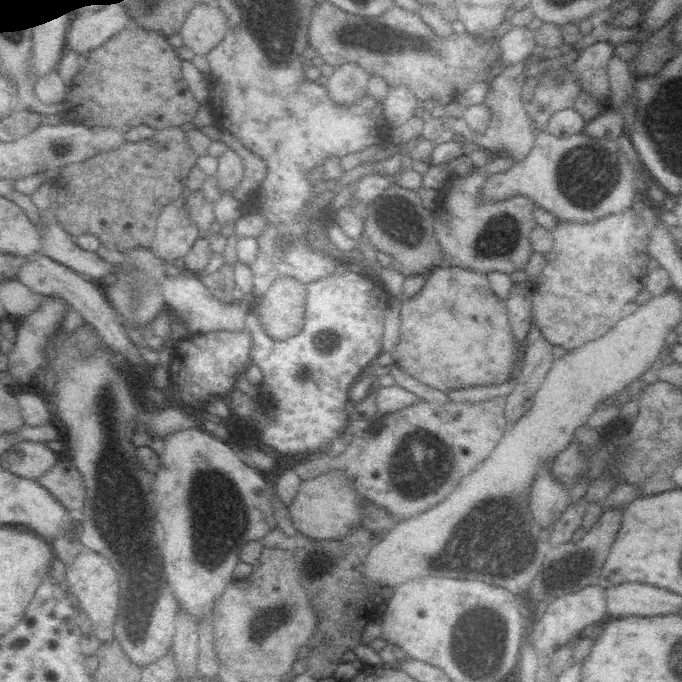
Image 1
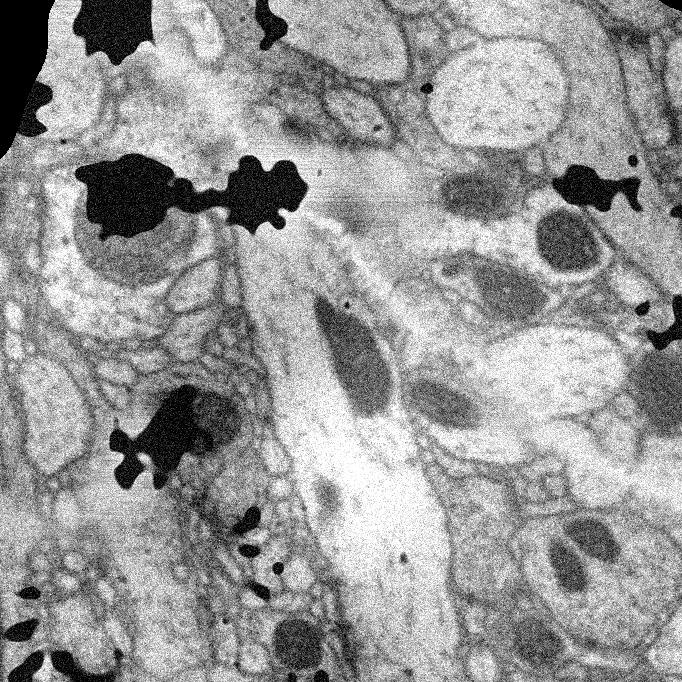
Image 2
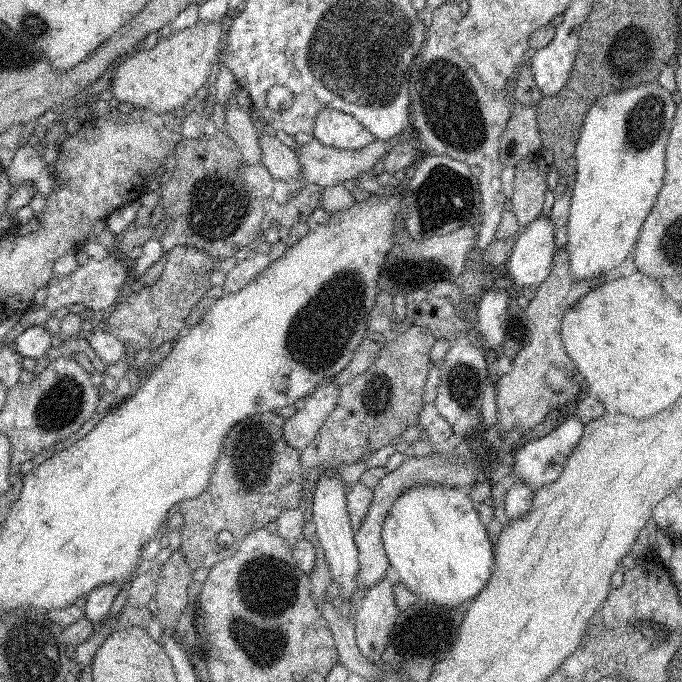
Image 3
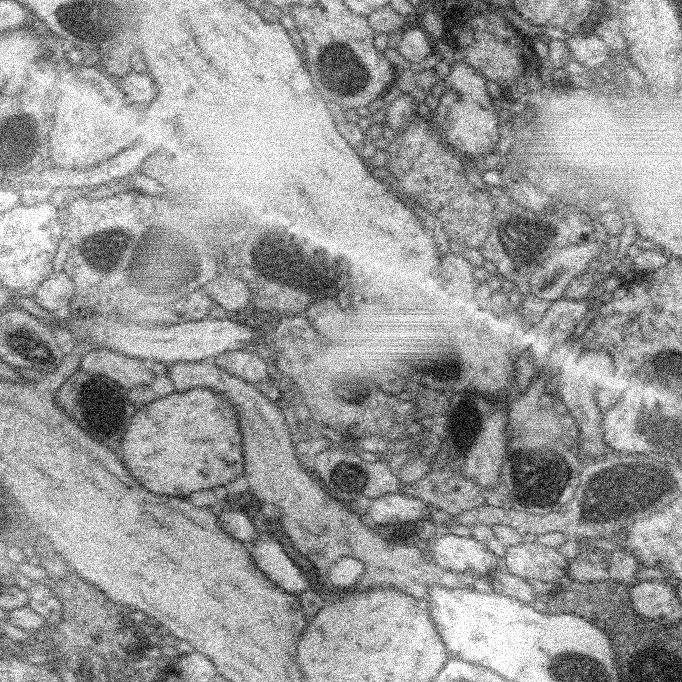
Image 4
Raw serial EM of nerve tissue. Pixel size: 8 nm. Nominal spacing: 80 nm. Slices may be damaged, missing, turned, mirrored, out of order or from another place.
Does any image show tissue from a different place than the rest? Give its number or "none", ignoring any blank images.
1

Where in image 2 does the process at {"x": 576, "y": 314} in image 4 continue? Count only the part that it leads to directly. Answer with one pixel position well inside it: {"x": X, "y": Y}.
{"x": 146, "y": 360}

